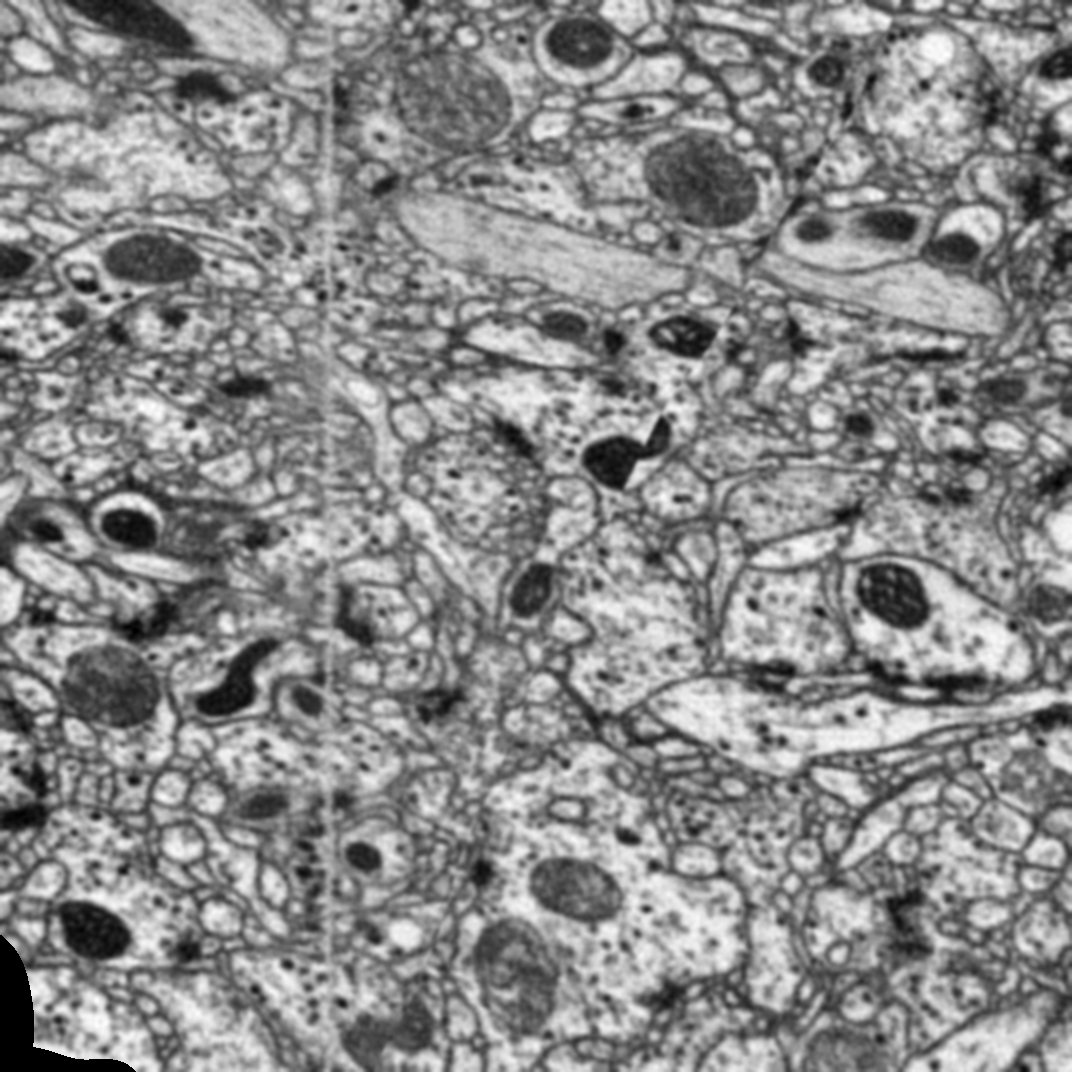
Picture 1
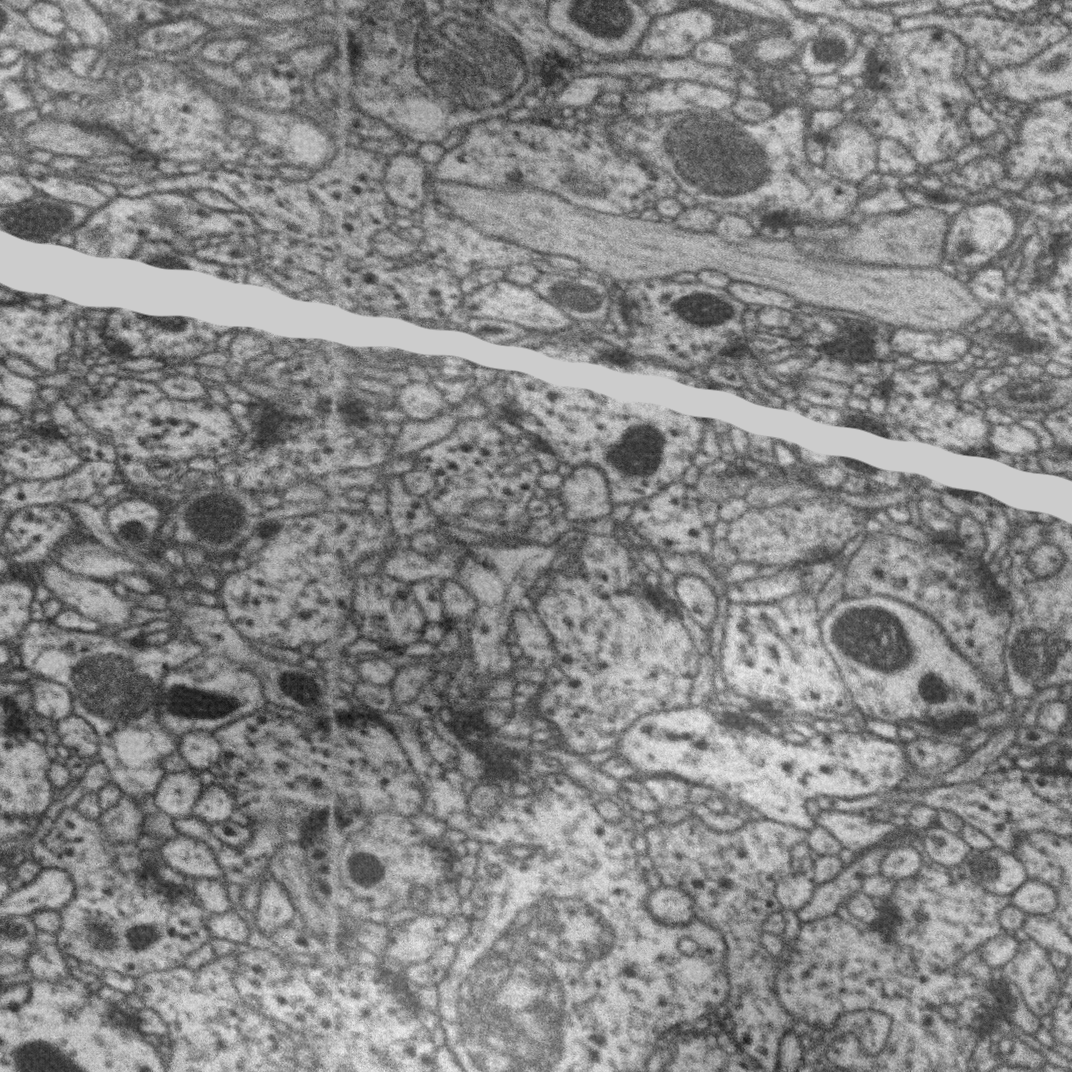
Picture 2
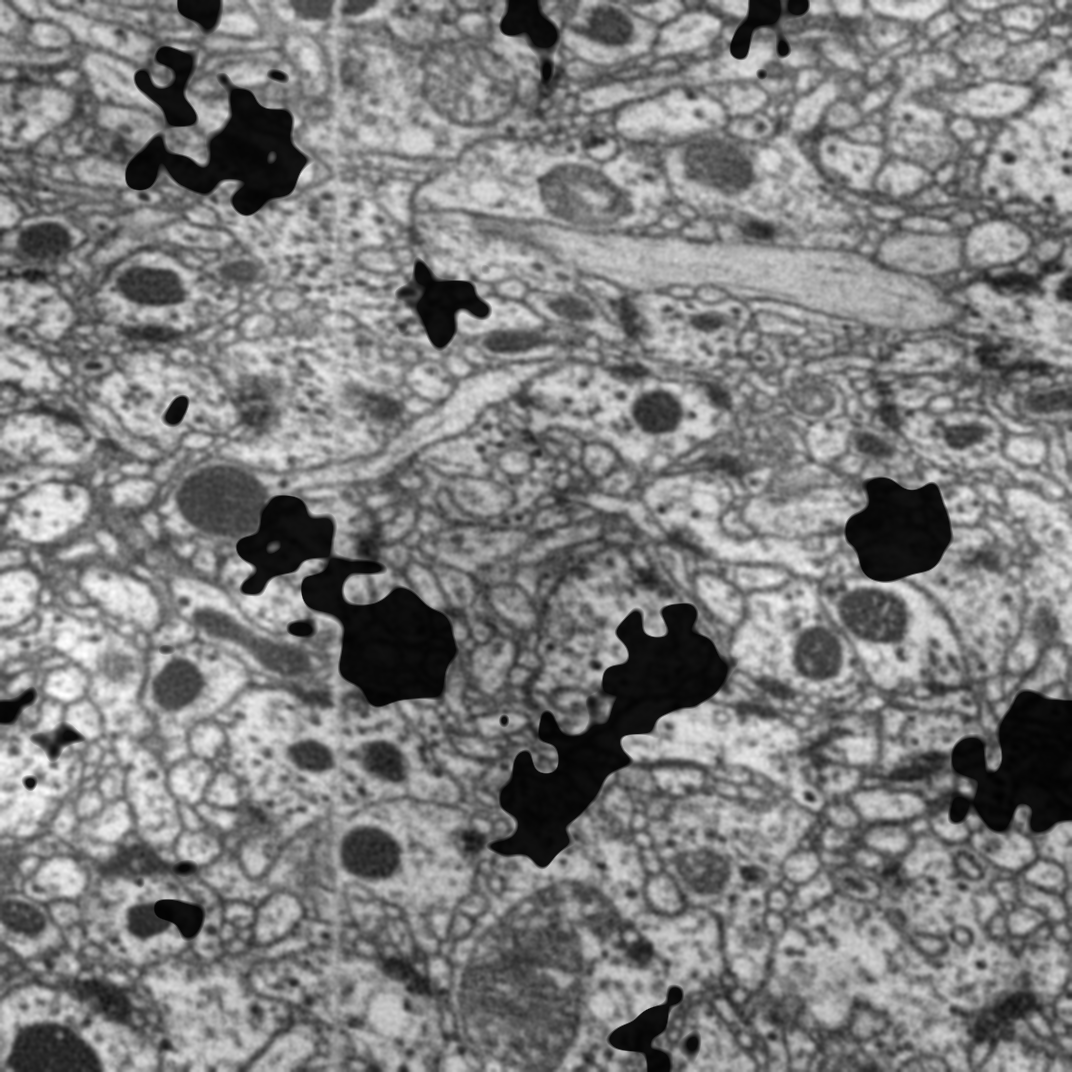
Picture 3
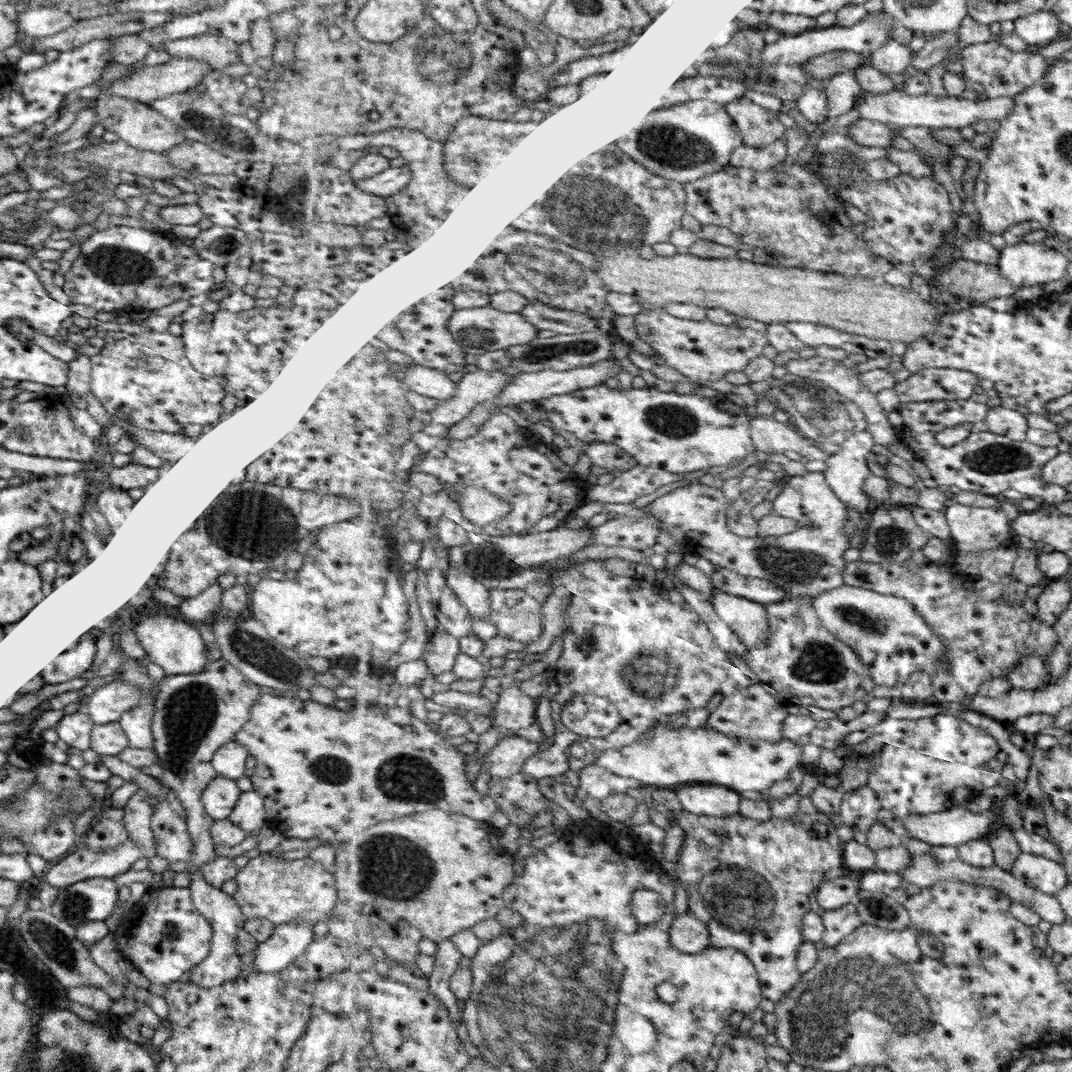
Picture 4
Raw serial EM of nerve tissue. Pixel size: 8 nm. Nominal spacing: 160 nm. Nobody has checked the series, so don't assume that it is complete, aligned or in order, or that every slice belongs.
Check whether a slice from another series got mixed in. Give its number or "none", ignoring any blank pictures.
none

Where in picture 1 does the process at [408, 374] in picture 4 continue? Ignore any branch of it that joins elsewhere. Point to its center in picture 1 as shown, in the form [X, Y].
[413, 423]

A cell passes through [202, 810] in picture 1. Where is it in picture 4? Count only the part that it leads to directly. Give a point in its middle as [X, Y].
[248, 813]

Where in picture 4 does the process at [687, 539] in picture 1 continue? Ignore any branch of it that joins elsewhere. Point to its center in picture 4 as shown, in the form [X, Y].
[750, 619]

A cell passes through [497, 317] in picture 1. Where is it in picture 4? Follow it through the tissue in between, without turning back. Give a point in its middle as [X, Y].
[481, 330]

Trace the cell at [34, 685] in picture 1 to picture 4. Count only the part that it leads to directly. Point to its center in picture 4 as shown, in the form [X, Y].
[109, 703]

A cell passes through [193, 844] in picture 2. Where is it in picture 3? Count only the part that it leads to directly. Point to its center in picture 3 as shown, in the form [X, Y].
[198, 849]

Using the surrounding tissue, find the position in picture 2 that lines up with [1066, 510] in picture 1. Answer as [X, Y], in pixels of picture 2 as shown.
[1053, 550]

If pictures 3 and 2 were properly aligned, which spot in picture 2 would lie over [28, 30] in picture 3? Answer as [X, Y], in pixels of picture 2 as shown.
[33, 10]

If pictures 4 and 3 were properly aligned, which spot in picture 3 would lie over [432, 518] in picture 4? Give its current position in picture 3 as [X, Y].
[405, 497]

